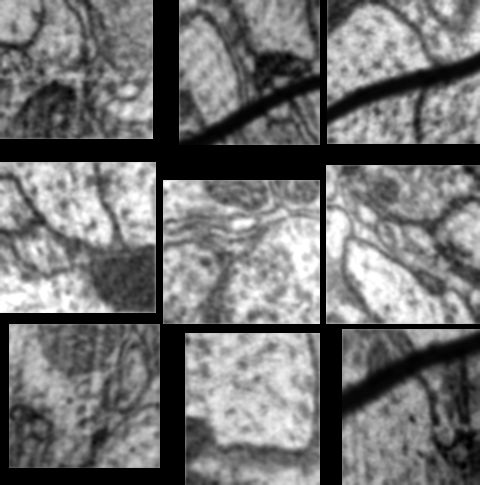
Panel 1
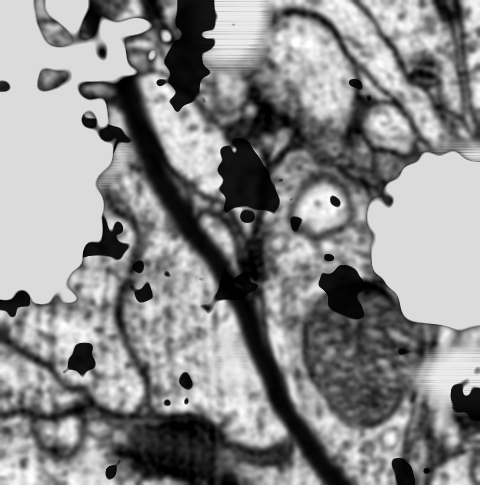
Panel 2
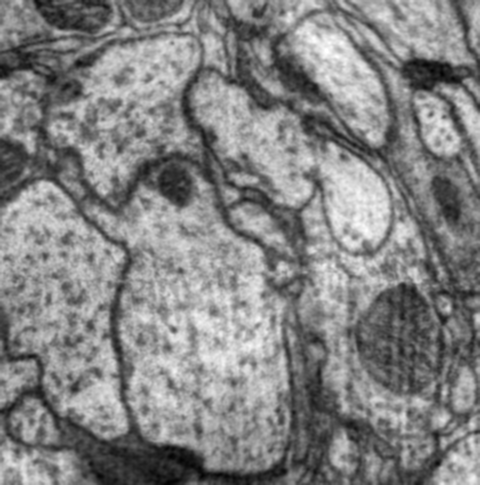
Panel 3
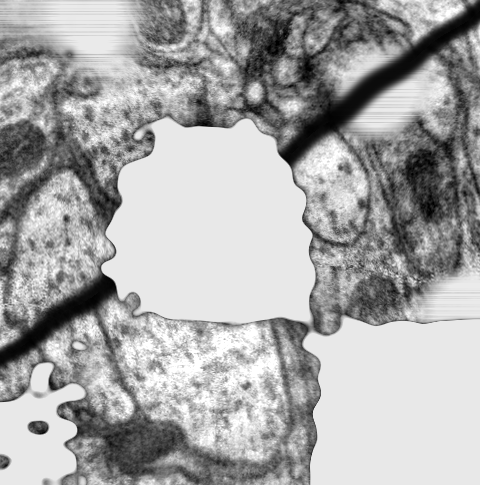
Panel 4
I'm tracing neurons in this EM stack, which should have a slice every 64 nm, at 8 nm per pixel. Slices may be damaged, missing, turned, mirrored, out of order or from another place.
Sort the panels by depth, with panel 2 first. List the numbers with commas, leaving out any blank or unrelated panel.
2, 1, 3, 4

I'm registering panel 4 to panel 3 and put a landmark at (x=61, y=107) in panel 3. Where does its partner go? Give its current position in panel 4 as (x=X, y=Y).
(x=80, y=97)

